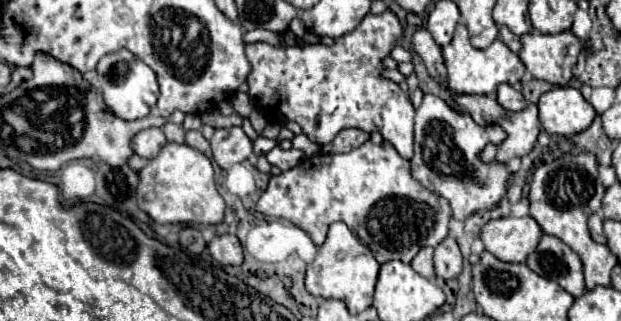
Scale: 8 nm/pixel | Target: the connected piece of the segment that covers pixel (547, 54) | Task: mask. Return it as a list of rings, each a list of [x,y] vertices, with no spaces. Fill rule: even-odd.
[[[568,31],[558,35],[528,33],[520,37],[520,43],[522,49],[518,57],[532,77],[560,87],[568,85],[578,53],[584,51],[584,41]]]

